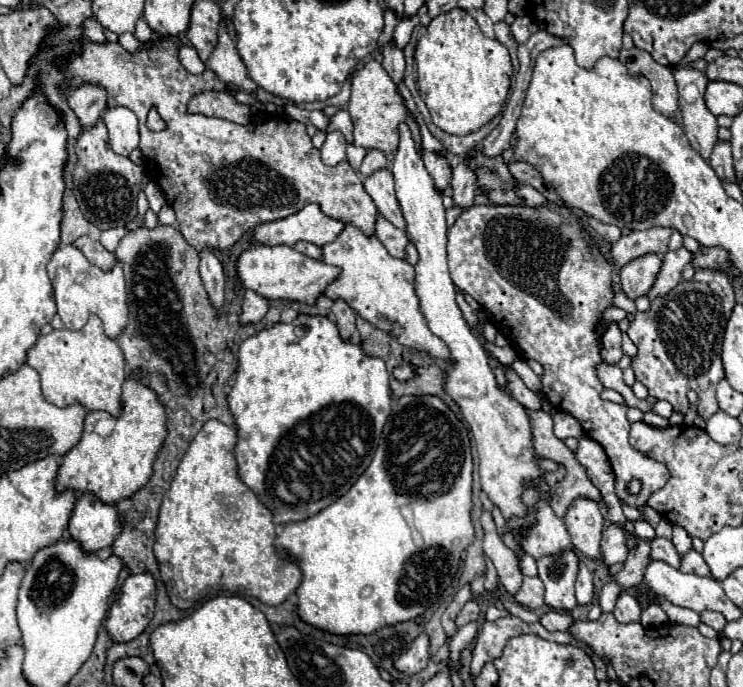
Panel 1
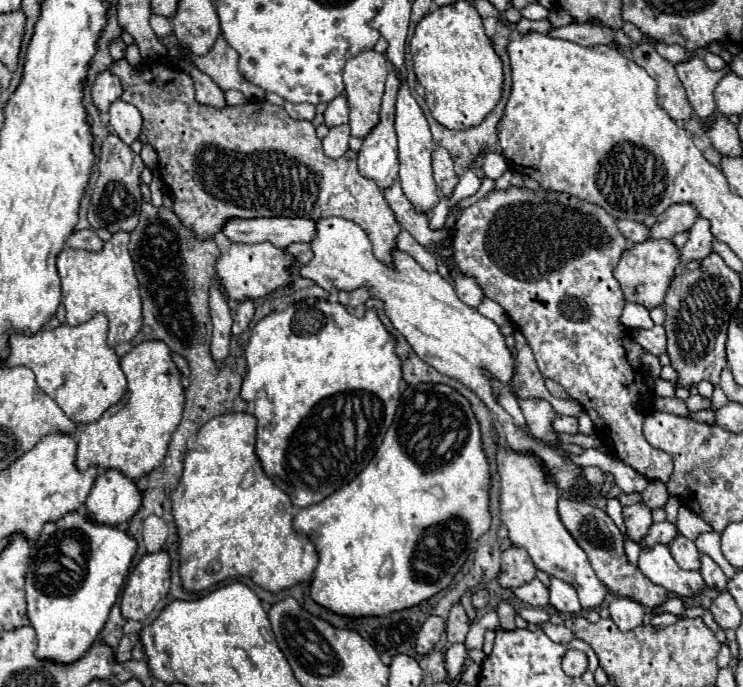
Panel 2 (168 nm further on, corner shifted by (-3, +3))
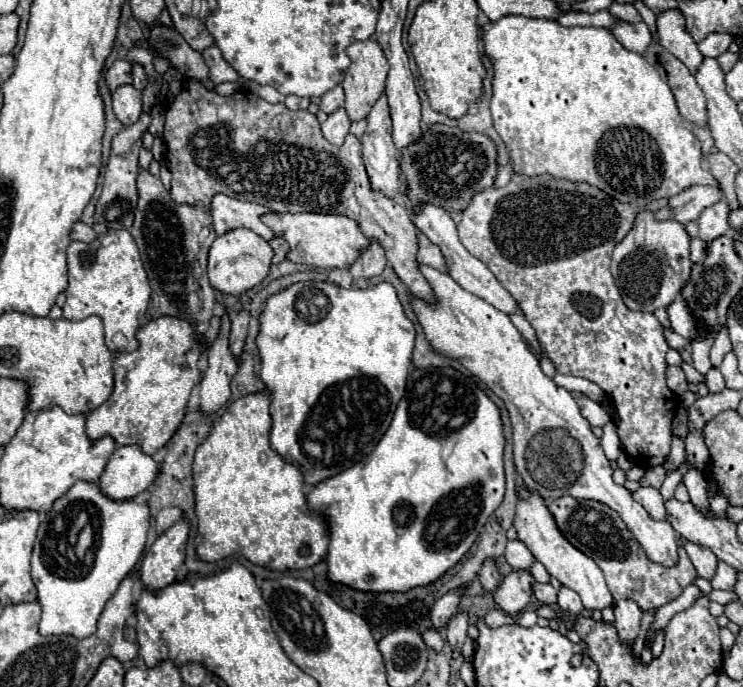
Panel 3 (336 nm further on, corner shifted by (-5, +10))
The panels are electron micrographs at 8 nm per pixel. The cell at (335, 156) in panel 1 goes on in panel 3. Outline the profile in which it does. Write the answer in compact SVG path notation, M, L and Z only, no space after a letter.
M338 108L336 112L332 112L332 114L328 116L328 120L322 124L322 134L324 134L324 138L326 138L328 142L336 144L336 146L340 146L340 144L344 142L348 130L350 130L350 118L348 118L348 114L346 114L344 108Z

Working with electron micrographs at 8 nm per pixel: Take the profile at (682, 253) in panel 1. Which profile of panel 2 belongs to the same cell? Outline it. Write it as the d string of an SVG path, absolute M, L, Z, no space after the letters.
M698 219L690 229L688 243L680 249L680 263L686 265L690 261L702 261L710 255L710 243L714 235L710 233L710 225L706 219Z

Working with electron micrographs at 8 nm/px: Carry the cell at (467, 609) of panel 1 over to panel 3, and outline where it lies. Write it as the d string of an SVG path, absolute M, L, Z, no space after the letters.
M486 558L486 562L482 564L482 570L480 570L478 578L480 578L480 584L482 584L482 588L486 592L492 592L498 586L500 572L498 572L498 568L496 568L496 564L494 564L492 558Z

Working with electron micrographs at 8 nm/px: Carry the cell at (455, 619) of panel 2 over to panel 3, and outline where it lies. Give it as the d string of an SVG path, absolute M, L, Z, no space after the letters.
M458 612L450 622L448 622L448 634L446 642L452 648L452 658L460 658L462 654L462 644L466 640L466 628L468 628L468 616L466 612Z

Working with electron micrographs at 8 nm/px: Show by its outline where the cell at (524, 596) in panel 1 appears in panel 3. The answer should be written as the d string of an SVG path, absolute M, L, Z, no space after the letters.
M534 584L534 596L542 602L542 604L548 604L548 606L552 606L552 604L556 604L556 594L558 594L558 590L552 586L552 584Z

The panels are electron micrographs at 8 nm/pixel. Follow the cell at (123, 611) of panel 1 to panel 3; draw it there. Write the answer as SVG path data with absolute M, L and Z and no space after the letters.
M180 518L150 546L140 564L140 580L146 590L154 592L176 580L184 564L188 536L190 522Z

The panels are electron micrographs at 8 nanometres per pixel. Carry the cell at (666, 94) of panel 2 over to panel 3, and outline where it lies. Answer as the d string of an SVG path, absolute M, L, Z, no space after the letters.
M652 44L646 50L644 58L660 72L660 78L668 82L668 86L672 88L680 108L680 116L692 124L706 126L708 122L706 98L702 90L698 88L690 70L678 58L674 58L668 50L664 50L660 44Z

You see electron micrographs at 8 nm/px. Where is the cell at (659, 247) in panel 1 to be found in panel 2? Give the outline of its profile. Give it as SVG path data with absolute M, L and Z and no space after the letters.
M680 203L668 207L658 215L656 223L650 227L650 239L672 239L680 231L688 231L698 219L698 213L692 205Z

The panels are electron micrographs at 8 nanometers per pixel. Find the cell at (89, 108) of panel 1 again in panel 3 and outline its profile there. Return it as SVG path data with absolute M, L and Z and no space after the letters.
M116 60L106 72L106 82L110 90L116 90L122 84L132 84L132 64L126 60Z

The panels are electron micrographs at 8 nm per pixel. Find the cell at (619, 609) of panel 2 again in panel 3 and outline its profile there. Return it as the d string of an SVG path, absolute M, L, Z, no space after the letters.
M618 600L614 602L614 614L616 614L616 630L618 638L624 644L632 644L640 632L640 620L642 620L642 610L634 600Z

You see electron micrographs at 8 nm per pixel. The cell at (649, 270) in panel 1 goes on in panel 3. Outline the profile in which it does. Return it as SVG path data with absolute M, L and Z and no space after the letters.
M652 210L636 214L632 230L612 252L612 276L630 310L654 312L666 308L682 292L694 262L690 260L690 236L678 220L656 220Z

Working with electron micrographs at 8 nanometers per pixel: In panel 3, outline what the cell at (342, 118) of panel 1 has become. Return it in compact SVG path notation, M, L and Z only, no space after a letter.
M338 84L336 88L332 88L330 92L326 92L322 96L322 102L320 102L320 110L324 110L326 114L332 114L336 108L344 106L344 90L342 86Z

